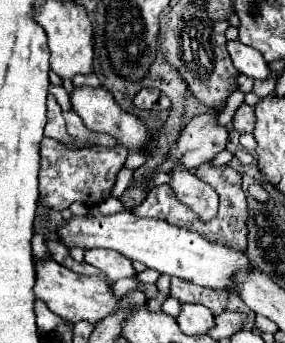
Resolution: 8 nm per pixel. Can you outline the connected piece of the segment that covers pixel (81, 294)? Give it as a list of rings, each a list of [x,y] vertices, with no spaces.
[[[54,260],[34,262],[34,266],[36,266],[36,286],[34,286],[36,298],[44,300],[54,314],[62,316],[68,322],[74,324],[80,320],[88,320],[96,324],[98,320],[102,320],[104,316],[112,314],[118,308],[118,300],[112,296],[112,288],[110,288],[112,284],[108,284],[104,276],[82,276]]]

